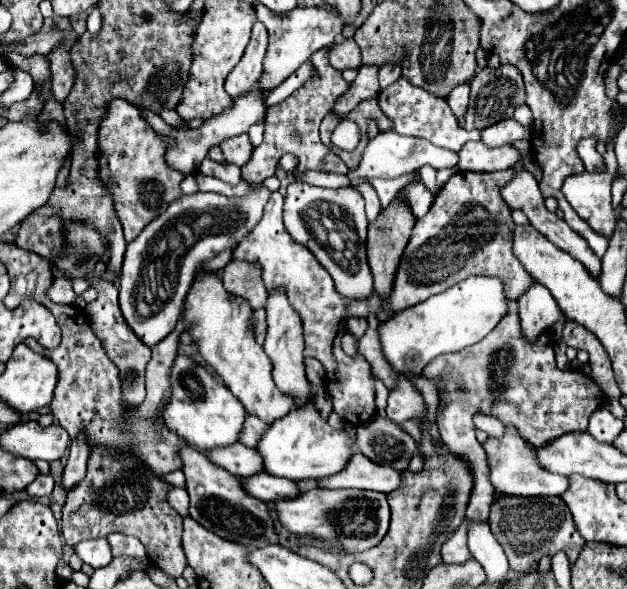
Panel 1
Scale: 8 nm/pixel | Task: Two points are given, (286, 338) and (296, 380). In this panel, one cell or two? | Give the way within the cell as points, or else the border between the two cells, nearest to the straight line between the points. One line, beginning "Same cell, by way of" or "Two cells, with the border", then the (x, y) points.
Same cell, by way of (281, 352)

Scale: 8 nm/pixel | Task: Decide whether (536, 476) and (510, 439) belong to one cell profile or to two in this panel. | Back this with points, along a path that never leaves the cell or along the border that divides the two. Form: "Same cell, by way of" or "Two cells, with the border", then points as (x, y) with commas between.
Same cell, by way of (528, 468)

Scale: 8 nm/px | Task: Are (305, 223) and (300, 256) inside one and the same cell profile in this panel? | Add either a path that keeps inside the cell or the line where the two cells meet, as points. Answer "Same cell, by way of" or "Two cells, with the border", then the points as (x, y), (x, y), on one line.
Two cells, with the border (283, 196), (283, 222), (286, 231), (298, 243), (306, 245), (316, 256), (320, 265), (332, 276), (336, 291), (349, 300)

